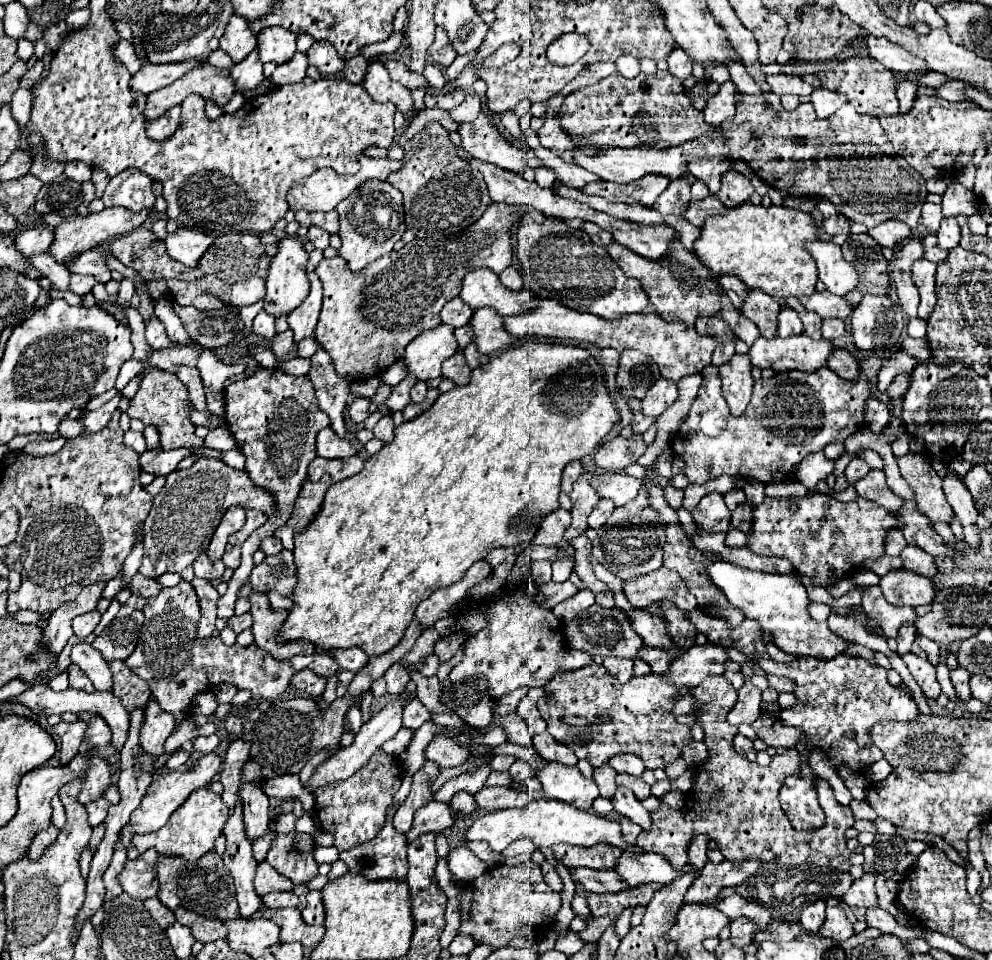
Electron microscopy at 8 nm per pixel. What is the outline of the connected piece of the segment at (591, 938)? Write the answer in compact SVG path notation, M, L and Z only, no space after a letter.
M608 914L596 916L594 920L590 920L590 924L586 926L586 930L582 932L582 938L584 938L586 942L596 942L596 940L600 940L602 932L604 932L610 924L612 924L612 916L608 916Z

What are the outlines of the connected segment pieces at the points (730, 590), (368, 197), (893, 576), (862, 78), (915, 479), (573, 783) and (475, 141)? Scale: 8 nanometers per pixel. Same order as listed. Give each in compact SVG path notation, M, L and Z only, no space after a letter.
M724 560L710 562L706 572L708 572L710 580L714 582L714 586L724 592L728 602L734 608L738 608L744 614L744 618L756 620L762 632L770 632L772 642L778 648L782 648L784 652L830 660L848 646L848 642L844 642L842 638L838 638L830 632L826 622L814 622L808 616L808 610L806 610L808 594L806 594L806 588L802 586L802 582L794 574L774 576L774 574L766 574L766 572L746 570L742 566L736 566L736 564L724 562Z
M368 180L362 188L350 194L342 204L338 204L340 214L340 238L342 248L338 254L348 262L350 270L360 270L366 264L374 262L376 258L392 252L394 244L402 238L404 226L404 210L402 210L402 194L390 186L388 182Z
M890 570L880 578L884 598L894 606L916 608L920 604L932 604L936 590L930 578L922 578L906 570Z
M860 54L847 57L839 66L839 75L844 76L839 92L848 97L847 104L854 106L860 114L868 116L882 116L882 114L894 114L898 112L898 98L894 94L896 76L886 70L882 64L872 58L869 54Z
M908 452L906 456L898 458L898 466L900 466L902 478L914 490L914 500L918 504L918 510L932 522L950 524L954 512L946 502L946 496L942 490L942 478L930 466L930 458L926 454Z
M550 762L544 770L538 772L542 790L548 798L566 802L578 810L590 810L592 802L598 798L598 788L590 778L584 778L578 768L562 766Z
M480 112L474 122L462 122L458 134L462 138L462 148L470 156L508 168L516 174L522 174L524 168L544 166L530 150L518 150L506 142L484 112Z

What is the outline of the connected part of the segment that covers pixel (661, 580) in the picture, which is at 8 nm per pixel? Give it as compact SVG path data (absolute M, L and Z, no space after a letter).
M666 568L628 580L624 584L624 594L636 608L646 608L654 600L670 600L682 610L694 610L698 606L684 580L676 572L670 572Z

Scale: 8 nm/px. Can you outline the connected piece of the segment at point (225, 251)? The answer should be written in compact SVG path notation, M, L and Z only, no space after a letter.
M228 234L216 238L210 248L202 254L198 262L198 270L204 272L204 276L182 282L182 280L166 280L168 284L168 296L178 306L190 306L196 296L200 294L214 294L228 306L248 306L264 298L264 280L266 280L266 268L270 264L270 256L274 256L274 246L266 246L260 242L260 236L256 234Z

